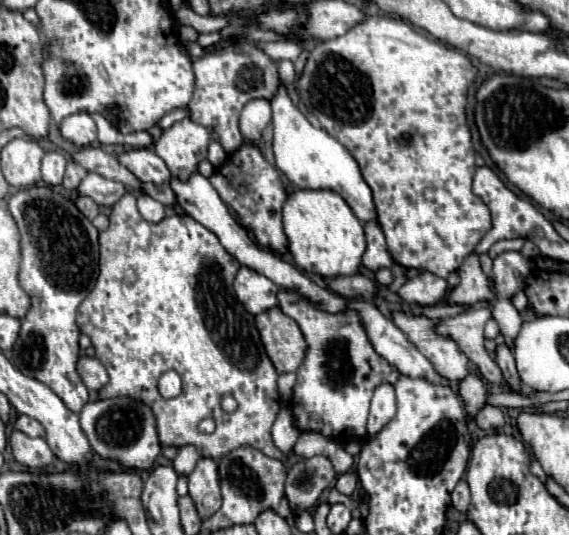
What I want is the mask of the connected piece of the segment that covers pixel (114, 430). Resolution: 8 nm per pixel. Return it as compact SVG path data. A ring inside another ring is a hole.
M122 396L122 398L108 398L108 400L92 400L80 412L80 426L88 436L92 450L102 456L110 458L124 468L130 470L150 470L156 456L162 452L156 434L156 418L148 404Z

